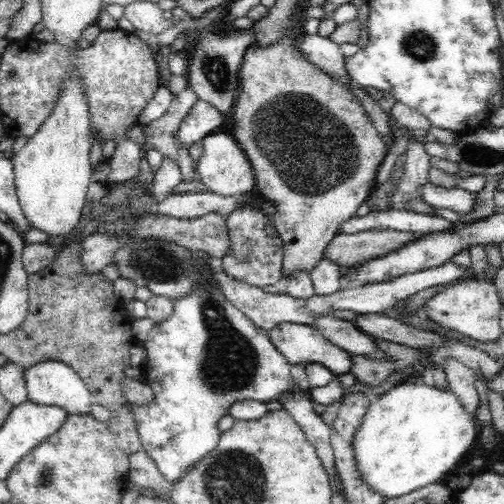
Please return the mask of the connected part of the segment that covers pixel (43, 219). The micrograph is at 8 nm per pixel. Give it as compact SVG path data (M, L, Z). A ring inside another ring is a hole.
M72 75L64 82L64 92L52 116L12 160L16 194L25 220L31 228L44 231L48 237L70 236L83 218L82 210L92 184L90 131L87 96L79 76Z

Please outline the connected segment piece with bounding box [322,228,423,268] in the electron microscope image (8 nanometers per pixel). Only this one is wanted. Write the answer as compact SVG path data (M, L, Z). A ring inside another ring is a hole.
M379 228L357 232L356 234L339 232L330 242L328 242L326 248L324 248L322 257L343 268L355 266L362 262L368 262L368 260L372 260L372 258L385 256L388 252L392 252L392 250L399 250L404 244L416 240L418 235L423 234L412 233L412 231L379 230Z

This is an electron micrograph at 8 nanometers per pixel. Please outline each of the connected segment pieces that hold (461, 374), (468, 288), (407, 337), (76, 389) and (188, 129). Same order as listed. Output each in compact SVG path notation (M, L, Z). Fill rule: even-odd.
M452 358L446 360L443 370L449 384L449 390L456 394L460 404L468 410L468 414L474 417L480 406L480 397L474 386L474 382L476 382L474 373L470 368L466 368Z
M483 280L467 281L446 288L436 294L426 304L426 314L439 326L448 330L456 330L472 340L478 342L496 342L502 330L500 329L500 299L494 284L485 283Z
M383 313L355 314L354 325L375 340L388 341L412 348L440 346L444 339L434 331L426 331L385 316Z
M40 362L27 368L24 372L26 383L26 400L40 406L58 406L68 414L92 415L90 391L80 375L62 362Z
M198 99L192 110L185 116L177 131L177 138L184 149L189 150L210 134L220 132L226 119L211 104Z

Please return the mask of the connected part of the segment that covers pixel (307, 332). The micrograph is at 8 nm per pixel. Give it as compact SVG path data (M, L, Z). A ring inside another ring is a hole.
M285 322L268 331L268 338L291 366L320 364L333 374L350 370L351 355L332 344L313 325Z

